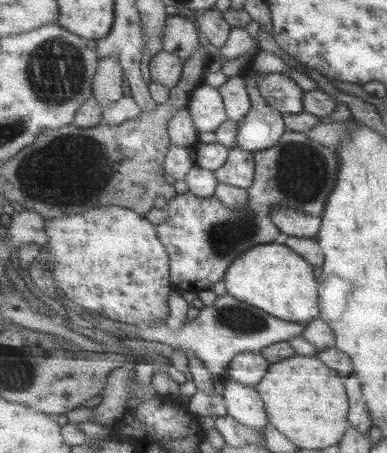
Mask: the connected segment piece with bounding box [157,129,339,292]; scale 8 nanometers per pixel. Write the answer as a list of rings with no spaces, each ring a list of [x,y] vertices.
[[[287,129],[279,139],[279,142],[265,150],[256,151],[256,175],[253,186],[248,188],[250,199],[247,207],[240,212],[230,211],[225,204],[215,196],[201,198],[191,192],[178,194],[168,205],[169,220],[157,225],[158,236],[163,245],[167,247],[169,264],[171,265],[171,277],[173,286],[179,290],[201,291],[211,289],[213,284],[225,280],[229,266],[239,255],[251,250],[259,244],[271,244],[278,241],[281,230],[273,223],[273,212],[277,208],[299,209],[312,216],[322,216],[327,208],[327,201],[338,181],[339,159],[334,148],[312,142],[308,133],[295,132]]]

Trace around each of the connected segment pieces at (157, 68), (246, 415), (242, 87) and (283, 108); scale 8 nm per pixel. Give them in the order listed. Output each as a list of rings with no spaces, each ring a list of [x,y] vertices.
[[[163,49],[149,61],[151,80],[172,89],[180,83],[184,73],[184,63],[178,53]]]
[[[227,376],[222,380],[228,414],[243,424],[263,431],[270,418],[265,401],[256,387]]]
[[[243,76],[228,77],[218,88],[224,96],[228,118],[239,122],[251,110],[252,100]]]
[[[271,73],[262,78],[260,91],[283,114],[299,114],[304,111],[305,90],[285,73]]]

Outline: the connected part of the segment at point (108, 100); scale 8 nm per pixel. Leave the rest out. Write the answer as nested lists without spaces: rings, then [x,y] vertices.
[[[116,54],[101,58],[93,88],[94,97],[102,108],[113,108],[128,93],[126,87],[127,81],[120,58]]]

